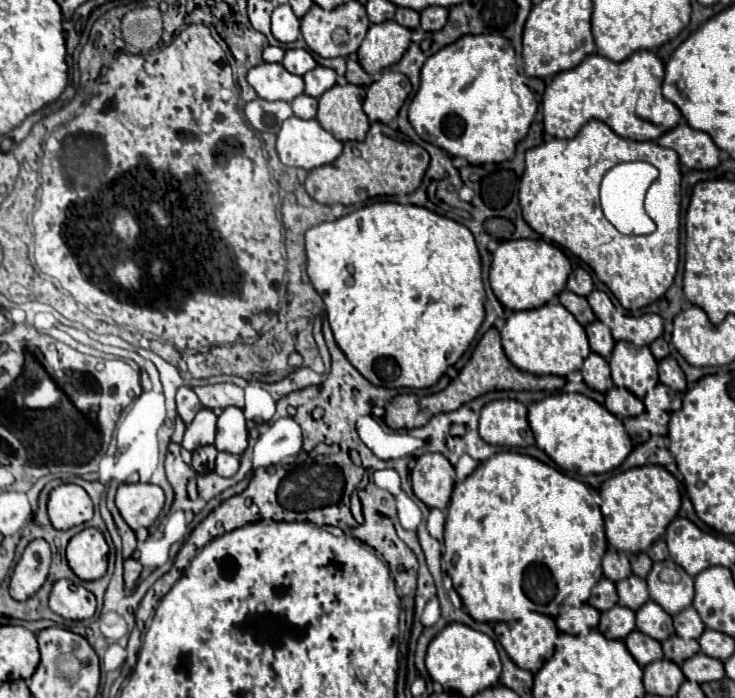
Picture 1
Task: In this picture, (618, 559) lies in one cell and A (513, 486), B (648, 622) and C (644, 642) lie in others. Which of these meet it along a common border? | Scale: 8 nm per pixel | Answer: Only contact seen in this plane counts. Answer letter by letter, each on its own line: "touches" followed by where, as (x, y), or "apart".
A: touches (601, 560)
B: apart
C: apart

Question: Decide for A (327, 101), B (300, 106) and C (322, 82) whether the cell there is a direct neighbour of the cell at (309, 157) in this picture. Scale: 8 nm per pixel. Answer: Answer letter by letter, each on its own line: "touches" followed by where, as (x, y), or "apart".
A: touches (328, 130)
B: touches (304, 118)
C: apart

